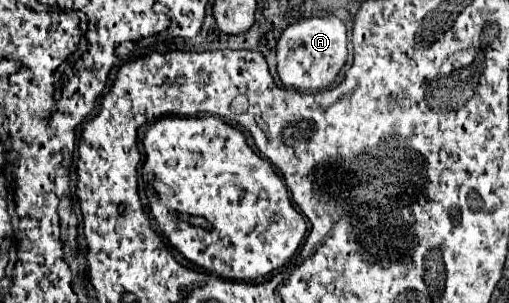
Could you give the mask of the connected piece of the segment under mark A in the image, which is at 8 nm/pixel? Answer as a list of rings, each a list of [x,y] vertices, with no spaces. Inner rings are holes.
[[[335,16],[311,18],[291,24],[283,30],[277,42],[277,74],[285,88],[295,90],[325,90],[339,76],[347,62],[347,28]]]

